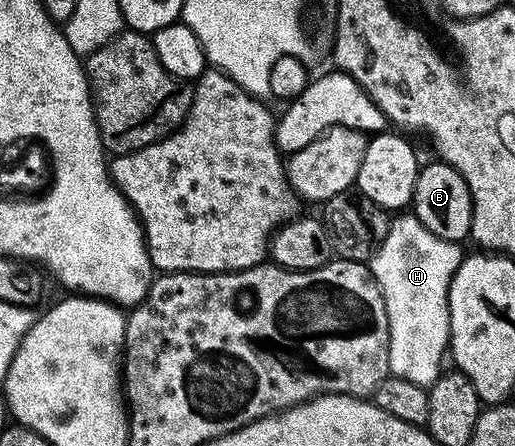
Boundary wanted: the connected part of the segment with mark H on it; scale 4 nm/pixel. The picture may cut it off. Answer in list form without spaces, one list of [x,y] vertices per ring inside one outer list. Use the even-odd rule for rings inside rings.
[[[414,214],[397,216],[389,223],[386,238],[370,261],[372,277],[386,302],[390,326],[388,371],[429,389],[442,374],[440,363],[446,360],[450,348],[448,291],[462,259],[461,245],[430,234]]]

